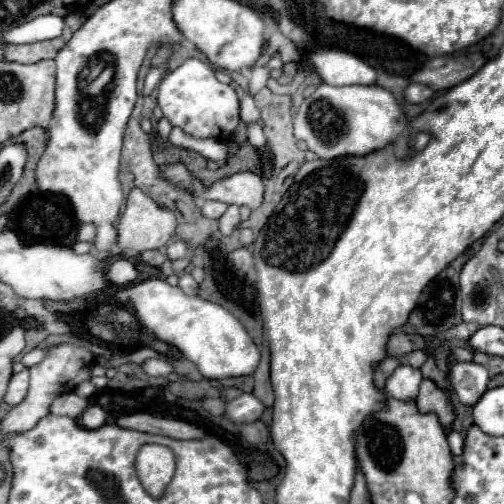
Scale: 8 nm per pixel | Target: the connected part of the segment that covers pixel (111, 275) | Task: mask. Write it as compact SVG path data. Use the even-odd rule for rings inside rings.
M118 258L110 264L110 270L108 270L108 280L112 284L118 284L118 286L128 286L132 284L134 280L138 278L138 272L134 268L134 264L126 258Z

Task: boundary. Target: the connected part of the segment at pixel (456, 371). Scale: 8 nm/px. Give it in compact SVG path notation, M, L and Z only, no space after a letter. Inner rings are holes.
M448 354L450 364L450 382L454 392L462 404L476 404L480 396L488 390L488 370L476 362L456 362L452 354Z

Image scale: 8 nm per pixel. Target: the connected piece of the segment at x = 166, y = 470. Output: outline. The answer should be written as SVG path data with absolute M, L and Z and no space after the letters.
M146 444L136 458L136 472L144 490L152 498L160 498L172 480L176 462L172 450L160 444Z

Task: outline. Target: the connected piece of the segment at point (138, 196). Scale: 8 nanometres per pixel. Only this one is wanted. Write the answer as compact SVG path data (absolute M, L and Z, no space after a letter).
M134 188L128 194L126 210L120 216L120 224L118 224L118 244L128 256L152 248L162 248L174 236L174 230L176 230L176 214L170 208L158 206L150 196L146 196L138 188Z

